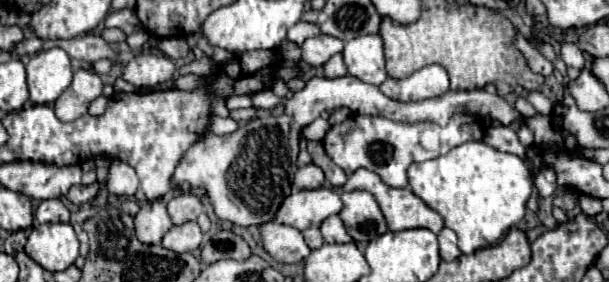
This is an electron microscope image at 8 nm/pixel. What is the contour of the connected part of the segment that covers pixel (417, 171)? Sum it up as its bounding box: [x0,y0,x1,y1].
[408,141,532,253]

